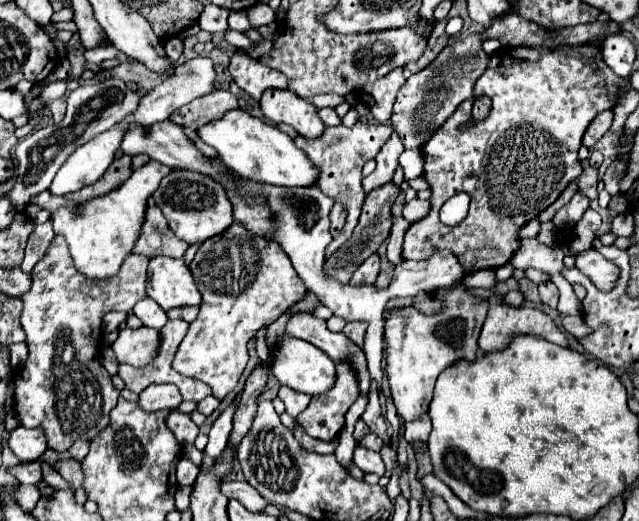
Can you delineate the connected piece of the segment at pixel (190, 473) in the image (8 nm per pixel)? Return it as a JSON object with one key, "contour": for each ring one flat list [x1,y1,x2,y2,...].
{"contour":[[181,458,176,467,178,484,180,486,193,486,193,484,195,484,195,478,197,478,197,474,199,474,199,470,201,470,201,468,199,468,197,464,193,464,193,462,187,460,187,458]]}

